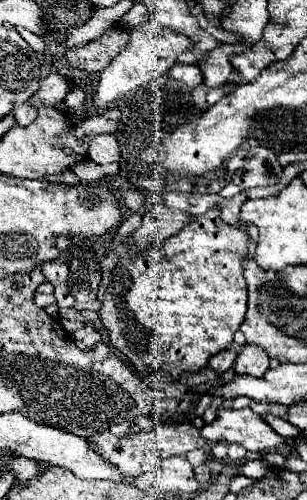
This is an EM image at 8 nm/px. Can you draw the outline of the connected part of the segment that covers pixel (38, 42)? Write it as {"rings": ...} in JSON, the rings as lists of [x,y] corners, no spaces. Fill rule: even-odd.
{"rings":[[[18,27],[16,29],[20,34],[20,37],[34,49],[34,51],[44,51],[46,49],[46,45],[44,45],[44,41],[38,37],[38,35],[34,35],[32,31],[28,31],[28,29],[24,29],[24,27]]]}

